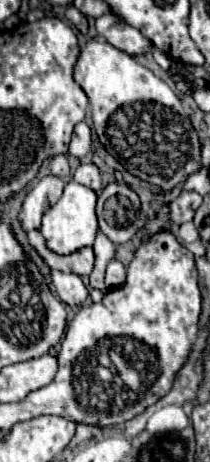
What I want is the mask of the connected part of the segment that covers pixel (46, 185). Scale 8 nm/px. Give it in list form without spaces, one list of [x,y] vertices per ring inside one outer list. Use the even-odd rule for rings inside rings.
[[[48,175],[38,181],[38,185],[26,195],[18,215],[22,229],[26,233],[32,233],[38,229],[42,213],[46,211],[46,207],[52,207],[62,197],[63,190],[64,181],[56,175]]]

